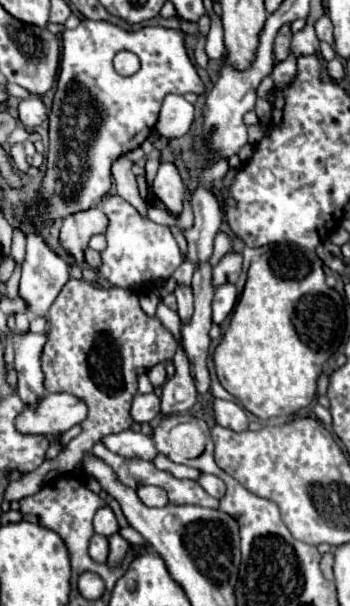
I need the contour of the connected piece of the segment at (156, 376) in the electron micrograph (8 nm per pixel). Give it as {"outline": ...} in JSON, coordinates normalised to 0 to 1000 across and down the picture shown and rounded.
{"outline":[[[449,599],[420,619],[426,619],[426,629],[431,629],[431,635],[437,635],[443,642],[460,639],[466,629],[471,629],[471,599]]]}

